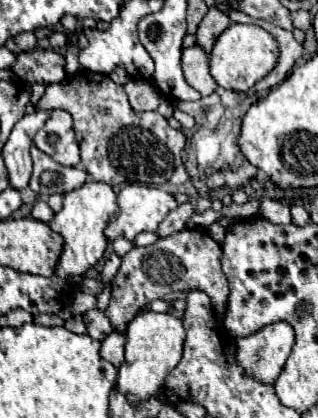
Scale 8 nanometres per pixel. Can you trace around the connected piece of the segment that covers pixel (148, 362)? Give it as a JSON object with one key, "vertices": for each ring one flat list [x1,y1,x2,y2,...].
{"vertices":[[146,310,140,316,136,316,128,324,126,362,118,370,116,388,120,392,128,394,128,398,132,402,140,402,140,400,146,400,148,396,156,394,162,388,166,374,180,362,184,340,186,340,184,324,174,314,160,314,160,312]]}

